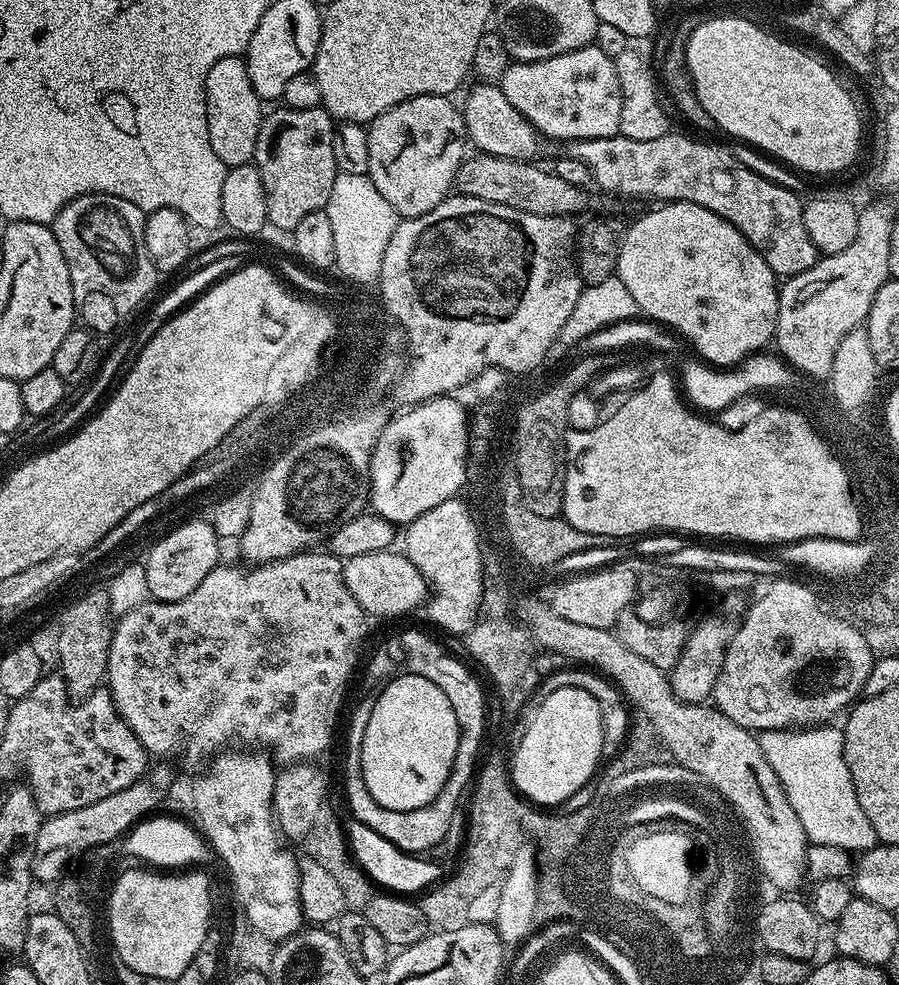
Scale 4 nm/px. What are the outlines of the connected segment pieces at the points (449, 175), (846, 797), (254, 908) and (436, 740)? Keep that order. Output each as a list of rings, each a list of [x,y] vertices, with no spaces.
[[[415,96],[414,98],[410,98],[406,102],[402,102],[398,106],[394,106],[390,110],[386,110],[382,114],[378,114],[378,118],[374,118],[372,120],[372,123],[367,125],[368,141],[370,142],[370,166],[368,167],[367,177],[374,182],[374,186],[378,190],[378,194],[382,194],[382,198],[386,198],[386,202],[390,202],[390,206],[394,206],[394,210],[396,211],[397,217],[407,218],[410,216],[421,216],[422,214],[426,214],[430,210],[434,210],[434,206],[438,206],[441,202],[443,202],[443,200],[447,200],[450,193],[453,191],[454,185],[456,183],[456,171],[460,169],[460,164],[466,159],[466,151],[464,152],[464,144],[466,148],[466,141],[468,140],[468,131],[466,130],[466,126],[464,125],[464,118],[461,109],[457,107],[457,105],[455,108],[455,106],[451,104],[452,102],[453,101],[446,96]]]
[[[809,726],[803,730],[761,732],[760,749],[766,754],[782,790],[786,794],[802,830],[813,844],[838,846],[850,854],[859,854],[865,848],[875,848],[878,841],[870,818],[866,818],[850,778],[844,757],[844,734],[839,727]]]
[[[232,750],[221,751],[211,761],[208,772],[193,782],[192,808],[211,851],[218,860],[220,855],[221,862],[228,867],[232,888],[244,907],[245,918],[252,923],[251,931],[279,942],[299,932],[306,921],[300,901],[300,864],[290,849],[283,848],[288,846],[282,843],[272,810],[277,769],[259,751],[228,751]]]
[[[403,675],[397,680],[389,679],[377,694],[372,709],[367,709],[361,770],[374,801],[389,810],[410,811],[426,807],[443,790],[455,752],[461,749],[460,727],[456,711],[434,682],[421,676]]]

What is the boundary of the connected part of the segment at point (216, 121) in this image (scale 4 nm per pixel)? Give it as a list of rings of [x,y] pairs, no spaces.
[[[244,56],[218,58],[218,62],[210,66],[210,74],[206,74],[204,93],[206,126],[210,130],[210,146],[214,146],[214,154],[218,154],[228,168],[249,163],[256,155],[262,101],[254,90],[254,82],[250,82],[247,59]]]

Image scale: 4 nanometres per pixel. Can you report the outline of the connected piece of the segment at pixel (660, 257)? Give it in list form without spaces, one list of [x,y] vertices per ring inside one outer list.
[[[677,200],[675,202],[664,202],[653,208],[656,209],[653,212],[646,213],[641,220],[634,221],[630,226],[627,225],[624,239],[620,242],[620,253],[616,263],[616,275],[619,276],[622,286],[626,286],[626,290],[630,290],[630,294],[634,297],[634,302],[638,302],[641,313],[647,319],[671,329],[682,341],[688,344],[689,342],[692,343],[692,348],[696,351],[693,353],[700,360],[712,366],[736,366],[741,363],[739,360],[746,359],[751,352],[756,352],[759,348],[766,347],[767,344],[769,347],[776,335],[780,290],[778,277],[776,273],[770,270],[770,266],[762,258],[762,254],[758,254],[758,250],[754,250],[752,243],[734,225],[702,206],[691,204],[685,200]]]

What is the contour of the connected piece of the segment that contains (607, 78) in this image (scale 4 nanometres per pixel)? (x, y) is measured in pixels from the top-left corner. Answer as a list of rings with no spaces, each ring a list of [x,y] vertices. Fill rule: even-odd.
[[[594,46],[579,48],[566,54],[558,54],[549,60],[521,60],[509,63],[506,74],[498,82],[498,87],[510,98],[510,106],[521,112],[533,124],[541,137],[563,142],[606,138],[620,131],[622,98],[619,92],[618,74],[613,61],[602,50]]]

